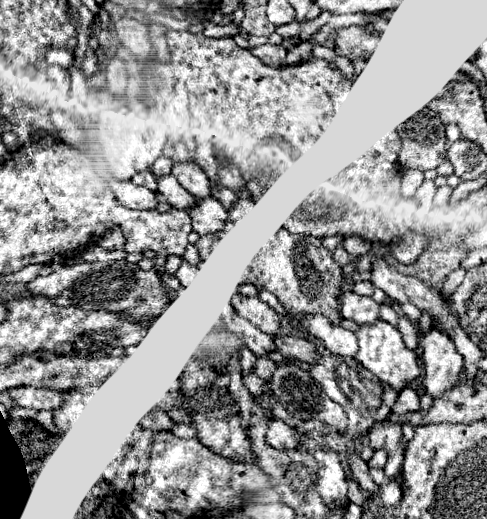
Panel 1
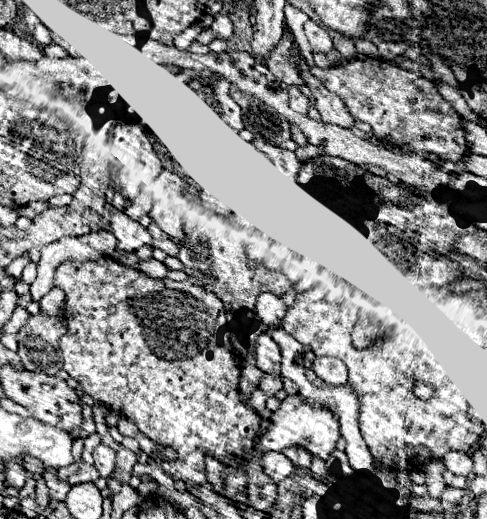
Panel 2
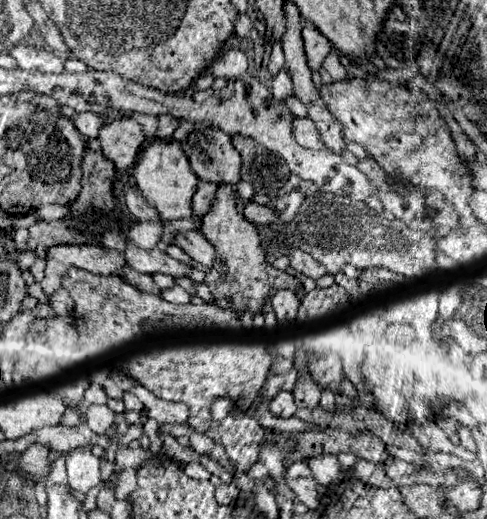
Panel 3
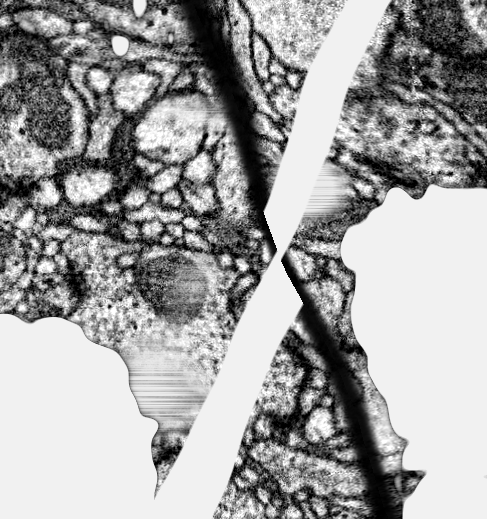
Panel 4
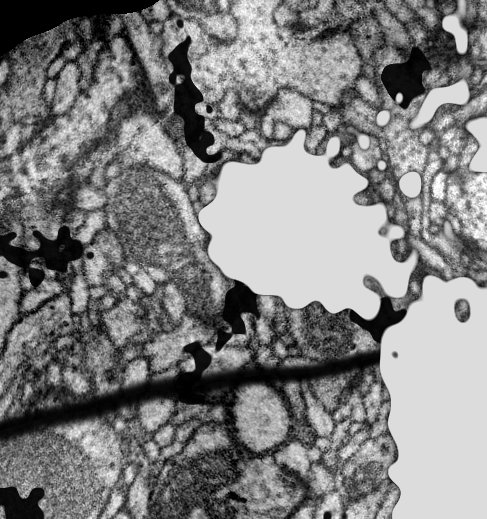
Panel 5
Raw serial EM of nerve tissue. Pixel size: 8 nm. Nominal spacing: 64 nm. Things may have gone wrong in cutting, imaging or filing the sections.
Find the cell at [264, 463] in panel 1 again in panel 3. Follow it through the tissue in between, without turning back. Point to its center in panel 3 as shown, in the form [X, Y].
[282, 85]

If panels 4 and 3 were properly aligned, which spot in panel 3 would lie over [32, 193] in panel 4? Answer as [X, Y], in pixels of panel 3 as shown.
[30, 217]

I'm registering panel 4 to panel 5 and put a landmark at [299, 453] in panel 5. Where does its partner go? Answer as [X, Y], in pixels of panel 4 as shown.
[45, 201]

